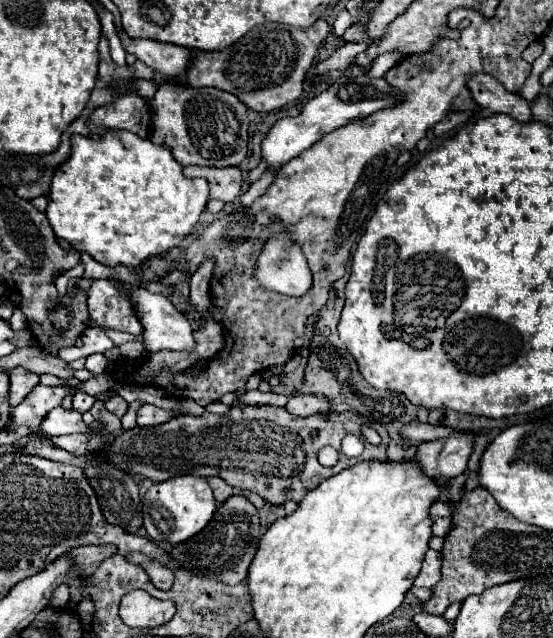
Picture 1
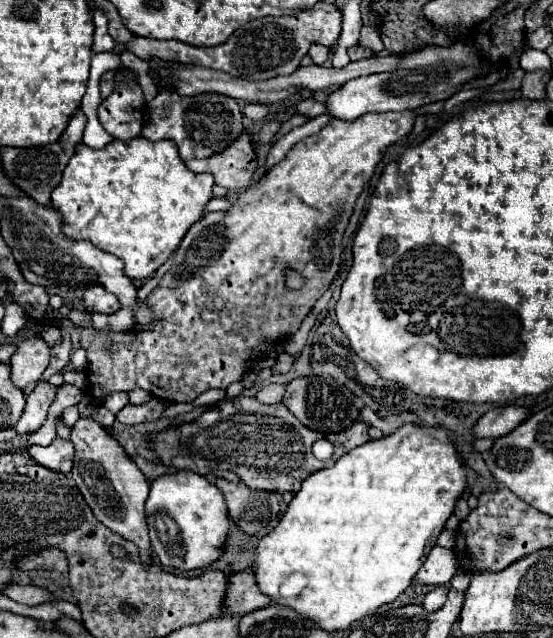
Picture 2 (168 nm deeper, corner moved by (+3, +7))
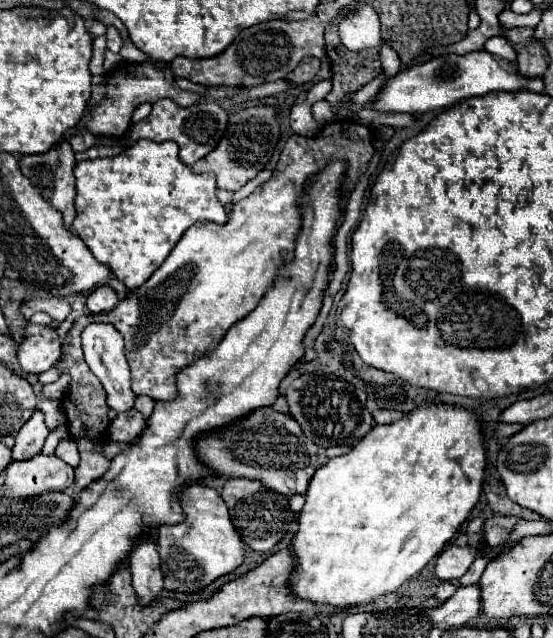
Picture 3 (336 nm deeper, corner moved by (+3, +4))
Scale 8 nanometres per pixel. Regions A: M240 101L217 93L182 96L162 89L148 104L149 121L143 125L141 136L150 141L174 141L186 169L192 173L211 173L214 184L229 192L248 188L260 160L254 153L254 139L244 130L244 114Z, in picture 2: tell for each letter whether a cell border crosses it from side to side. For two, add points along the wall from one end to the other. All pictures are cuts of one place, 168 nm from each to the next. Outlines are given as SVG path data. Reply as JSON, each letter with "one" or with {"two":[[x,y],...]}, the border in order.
{"A":{"two":[[244,130],[220,152],[210,156],[195,157],[183,161]]}}

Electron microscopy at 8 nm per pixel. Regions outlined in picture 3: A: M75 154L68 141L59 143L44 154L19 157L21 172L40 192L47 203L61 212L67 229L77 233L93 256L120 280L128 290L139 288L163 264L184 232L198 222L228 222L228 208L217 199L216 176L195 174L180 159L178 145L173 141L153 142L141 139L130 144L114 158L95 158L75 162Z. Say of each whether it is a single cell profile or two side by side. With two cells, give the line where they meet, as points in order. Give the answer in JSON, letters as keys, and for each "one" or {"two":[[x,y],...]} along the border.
{"A":{"two":[[76,163],[73,169],[75,179],[73,199],[75,216],[72,222],[72,229]]}}

